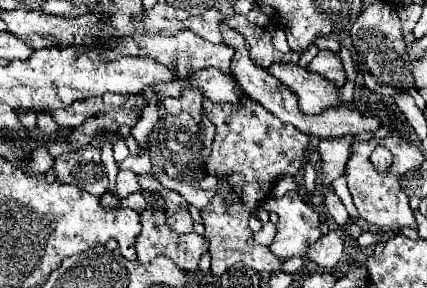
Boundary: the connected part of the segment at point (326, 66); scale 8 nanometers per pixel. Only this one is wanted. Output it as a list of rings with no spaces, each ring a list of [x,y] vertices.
[[[320,50],[314,56],[314,60],[308,64],[308,70],[332,80],[338,88],[342,88],[344,82],[346,82],[346,72],[342,68],[340,56],[334,54],[334,52],[328,52],[328,50]]]

